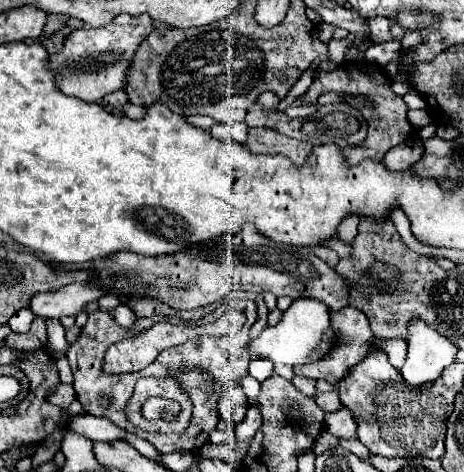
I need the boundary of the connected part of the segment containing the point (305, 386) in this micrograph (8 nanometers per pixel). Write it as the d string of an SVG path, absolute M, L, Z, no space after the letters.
M293 377L293 385L301 391L301 393L305 393L305 395L315 395L317 393L317 387L315 387L315 381L313 379L305 379L305 377Z

